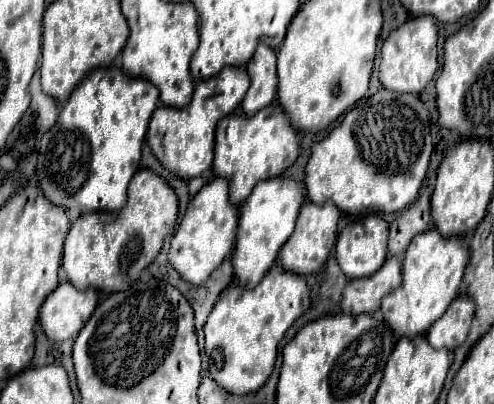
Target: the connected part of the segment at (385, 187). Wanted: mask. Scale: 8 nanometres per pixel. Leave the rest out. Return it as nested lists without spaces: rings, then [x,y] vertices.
[[[381,88],[349,110],[343,122],[321,142],[313,144],[305,166],[307,196],[315,204],[333,202],[347,214],[363,214],[369,210],[399,212],[415,202],[431,150],[429,110],[421,98]]]

